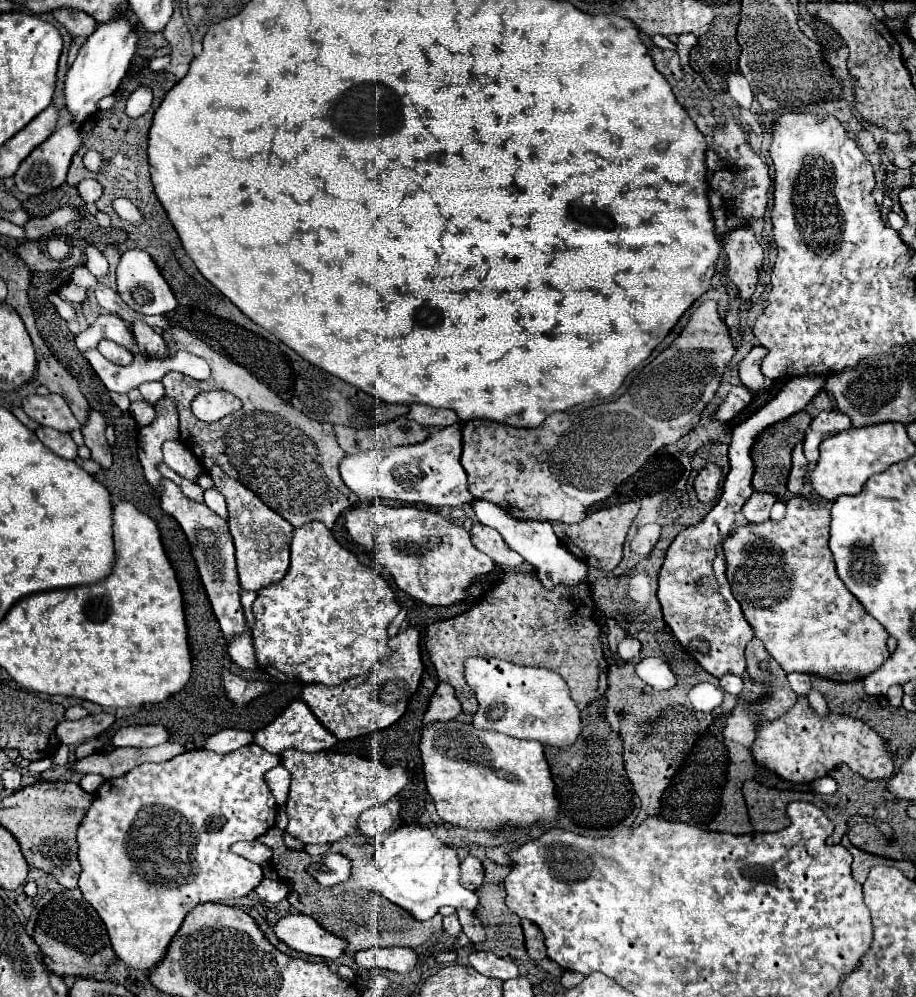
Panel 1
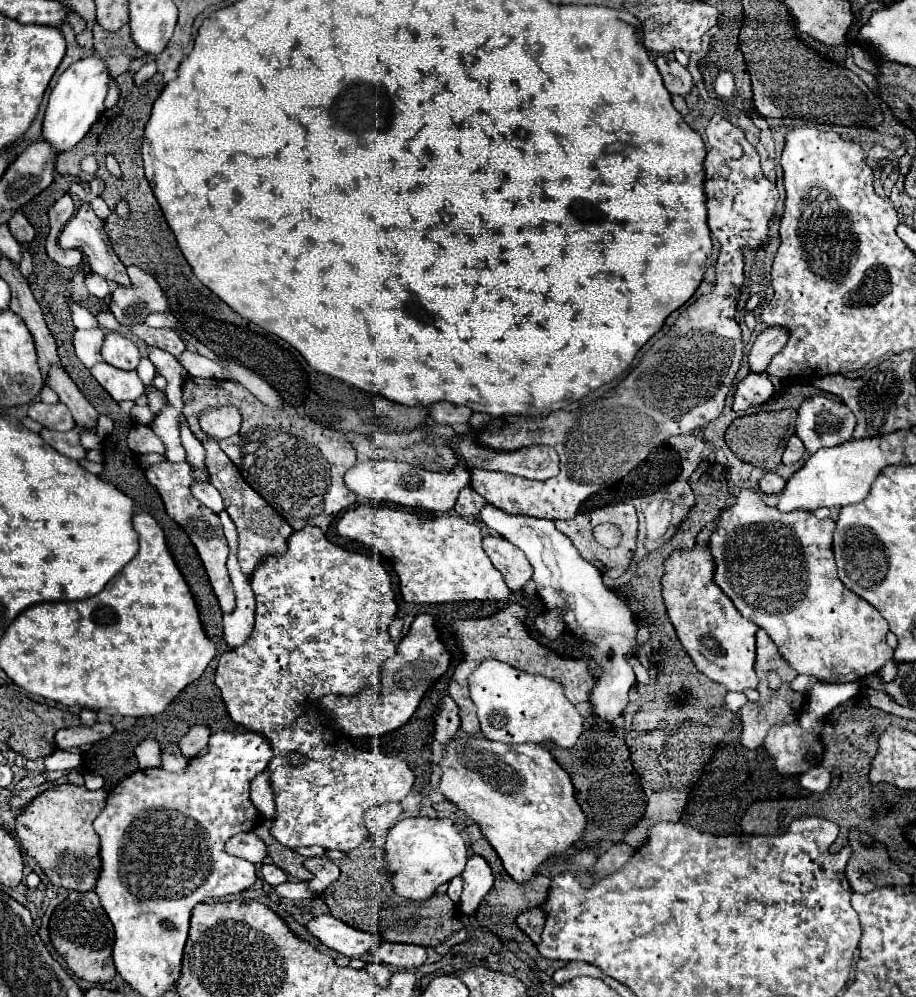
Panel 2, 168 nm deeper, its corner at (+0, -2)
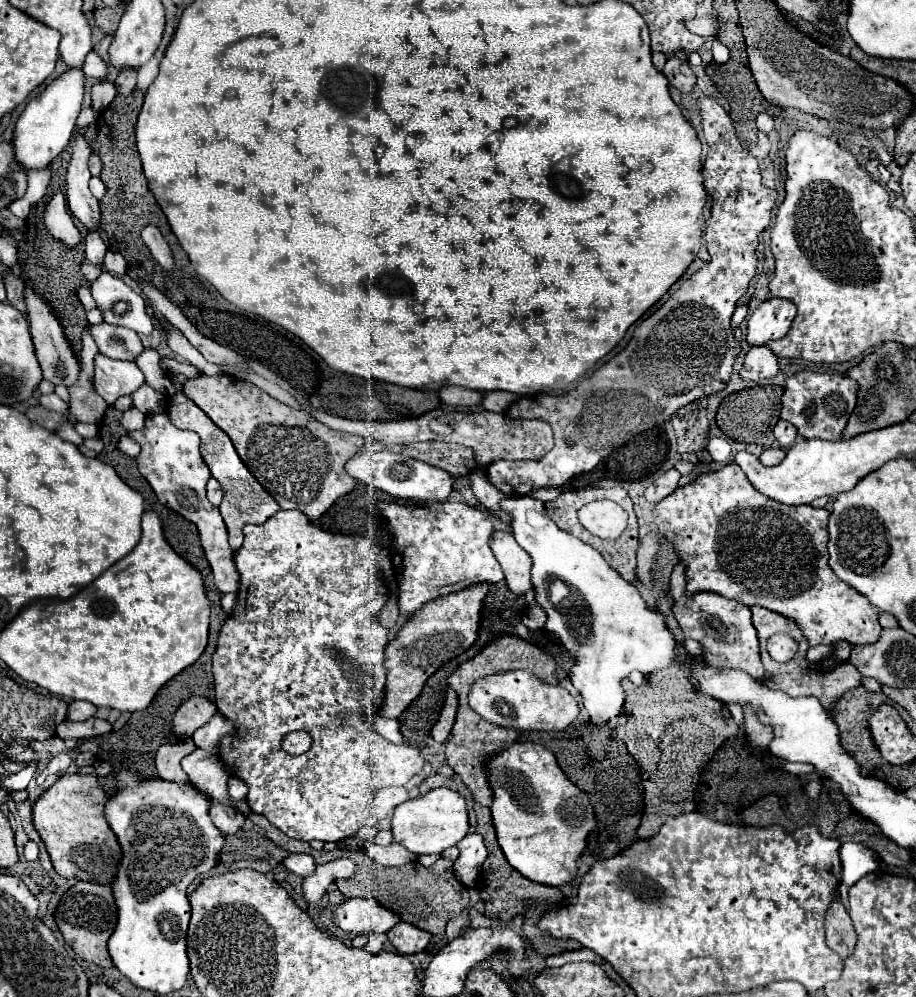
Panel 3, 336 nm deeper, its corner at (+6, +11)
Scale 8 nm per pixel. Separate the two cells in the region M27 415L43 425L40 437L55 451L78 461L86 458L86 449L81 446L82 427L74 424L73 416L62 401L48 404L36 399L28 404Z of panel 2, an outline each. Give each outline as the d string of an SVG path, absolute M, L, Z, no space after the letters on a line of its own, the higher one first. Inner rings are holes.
M36 399L28 404L27 415L30 419L38 421L43 428L67 432L74 428L74 419L62 401L48 404Z
M75 425L71 431L67 432L43 428L39 435L55 451L79 462L86 458L86 449L80 442L80 432L82 432L82 427Z

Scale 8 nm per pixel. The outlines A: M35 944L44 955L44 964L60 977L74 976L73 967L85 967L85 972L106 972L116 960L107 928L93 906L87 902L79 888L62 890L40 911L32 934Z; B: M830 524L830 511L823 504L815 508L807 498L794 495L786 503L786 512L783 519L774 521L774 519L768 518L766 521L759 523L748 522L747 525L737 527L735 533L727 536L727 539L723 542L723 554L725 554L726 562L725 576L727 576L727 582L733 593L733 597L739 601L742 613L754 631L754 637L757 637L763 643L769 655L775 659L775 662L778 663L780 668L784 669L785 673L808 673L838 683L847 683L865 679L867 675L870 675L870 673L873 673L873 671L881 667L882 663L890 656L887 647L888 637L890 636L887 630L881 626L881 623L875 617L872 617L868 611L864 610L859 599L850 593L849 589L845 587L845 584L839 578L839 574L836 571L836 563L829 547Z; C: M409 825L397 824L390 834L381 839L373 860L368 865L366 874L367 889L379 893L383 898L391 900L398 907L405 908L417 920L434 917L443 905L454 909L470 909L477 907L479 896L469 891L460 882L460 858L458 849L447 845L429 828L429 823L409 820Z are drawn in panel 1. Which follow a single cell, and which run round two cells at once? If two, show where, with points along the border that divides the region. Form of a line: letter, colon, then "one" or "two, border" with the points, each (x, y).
A: one
B: one
C: one

